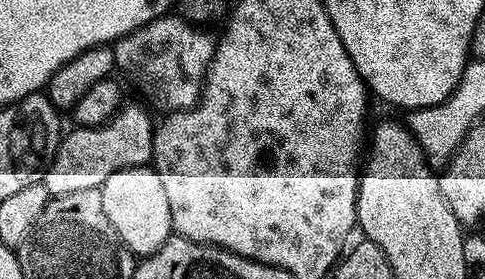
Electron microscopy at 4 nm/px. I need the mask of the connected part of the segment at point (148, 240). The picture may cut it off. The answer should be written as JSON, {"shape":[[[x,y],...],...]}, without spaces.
{"shape":[[[144,165],[113,172],[102,184],[101,204],[105,204],[109,224],[113,224],[117,236],[132,255],[155,254],[172,237],[169,199],[161,185],[161,176],[154,168]]]}

